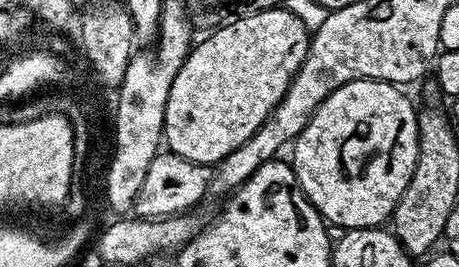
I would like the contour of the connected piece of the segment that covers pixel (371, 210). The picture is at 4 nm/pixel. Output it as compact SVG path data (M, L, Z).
M355 78L350 84L338 88L322 105L312 113L310 124L296 137L294 145L291 147L290 165L296 174L296 179L300 185L301 192L312 202L312 207L320 213L320 217L325 223L333 227L347 228L350 230L366 230L379 227L387 223L393 214L395 206L398 204L403 193L406 192L410 184L412 173L415 170L415 162L418 160L419 150L419 124L417 122L417 107L412 107L412 102L403 94L399 85L391 82L375 82L369 78Z

